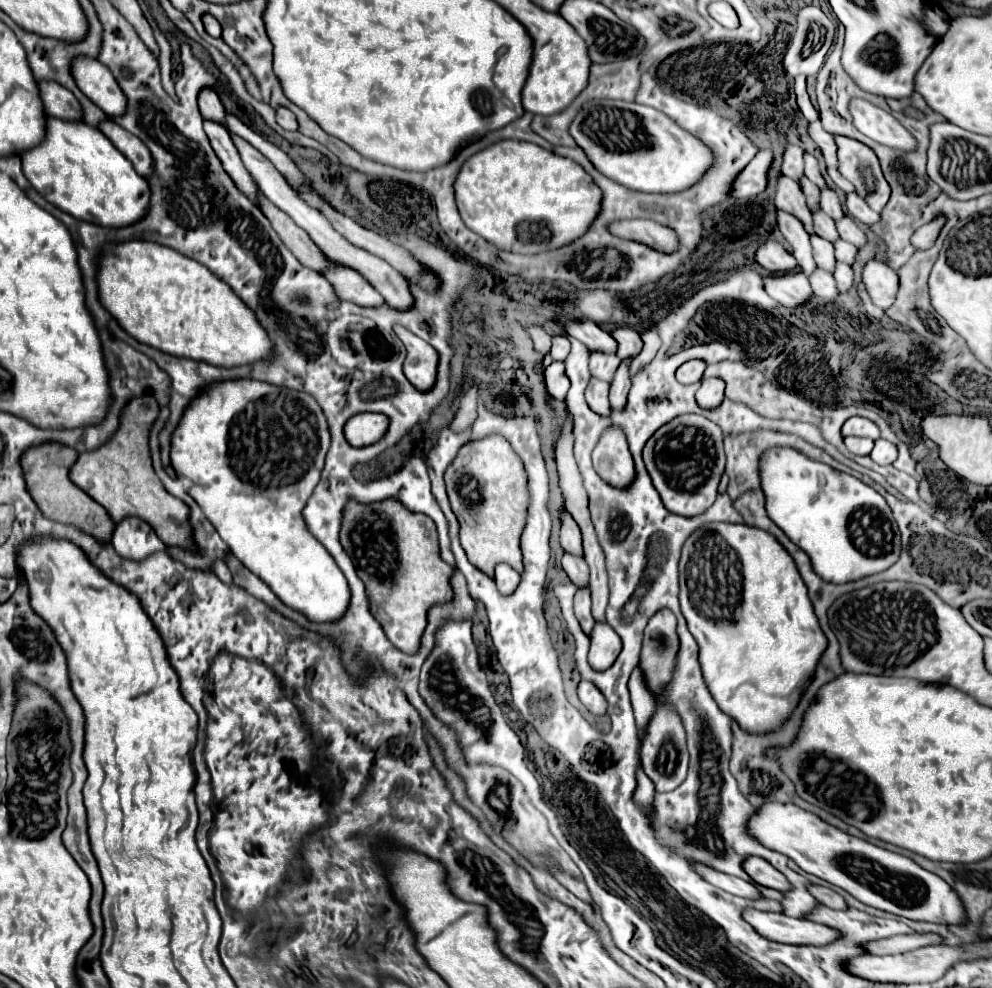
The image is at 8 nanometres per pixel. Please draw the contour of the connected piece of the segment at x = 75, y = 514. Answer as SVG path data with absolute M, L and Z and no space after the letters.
M44 442L40 446L28 448L20 458L28 494L32 494L32 500L38 504L40 512L46 518L74 524L80 530L84 530L86 534L94 536L96 540L110 540L112 530L114 530L114 522L112 522L110 514L68 478L68 470L76 458L78 458L76 450L72 450L70 446L58 444L58 442Z

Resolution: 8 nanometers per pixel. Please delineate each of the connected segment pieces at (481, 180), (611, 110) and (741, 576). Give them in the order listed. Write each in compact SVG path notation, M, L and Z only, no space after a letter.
M500 140L462 164L454 180L454 196L470 230L500 250L534 254L580 238L600 212L602 192L576 162L532 142Z
M596 100L576 114L568 126L574 142L606 178L640 192L680 192L698 182L712 164L712 152L696 136L680 130L666 114L624 100Z
M708 522L686 538L678 570L680 608L700 646L702 674L714 700L748 732L764 734L778 728L798 706L802 690L810 684L818 658L826 650L826 636L818 626L794 558L766 530Z

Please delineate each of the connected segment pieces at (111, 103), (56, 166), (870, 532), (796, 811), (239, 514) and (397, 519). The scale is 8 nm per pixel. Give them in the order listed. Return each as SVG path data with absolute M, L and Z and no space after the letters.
M74 58L72 76L76 78L80 90L108 116L124 114L126 96L118 82L112 78L112 72L96 58Z
M48 116L48 138L40 142L36 150L18 156L30 186L74 218L120 228L146 216L150 196L148 182L136 174L128 158L124 158L100 130L86 122L60 122L60 118Z
M782 446L760 456L760 486L772 522L806 550L816 574L844 584L892 566L900 556L900 530L886 500L858 478Z
M766 802L750 816L746 830L762 846L788 856L804 872L846 890L868 906L910 920L946 924L964 922L964 908L960 898L956 898L956 892L940 876L920 868L914 860L902 854L850 836L836 826L826 824L816 814L798 808L796 804Z
M254 378L224 380L224 382L214 382L212 386L208 386L208 390L204 390L204 394L200 394L200 398L196 398L196 402L188 404L188 410L182 414L176 430L170 436L170 464L176 470L178 480L184 484L186 492L196 500L196 504L202 508L202 512L212 522L212 526L216 528L220 538L228 544L230 552L250 572L260 576L286 606L298 610L298 612L304 612L308 616L308 620L314 620L314 622L328 622L328 620L340 618L346 612L348 600L350 600L348 582L346 582L342 570L330 558L328 550L310 534L310 530L306 528L306 522L302 518L302 510L304 510L310 494L314 492L316 484L320 482L320 474L322 474L322 468L324 468L324 456L328 452L328 446L330 446L328 422L324 418L324 412L318 406L318 402L310 394L304 394L304 392L298 392L298 390L288 390L286 386L276 386L276 384L260 382L260 380L254 380Z
M388 498L384 502L372 502L372 504L346 502L342 528L340 528L340 544L346 550L346 554L352 558L356 574L366 586L372 616L380 622L388 640L402 652L414 654L420 648L420 638L426 628L428 608L436 602L452 600L450 576L454 568L440 558L436 524L432 522L432 518L428 518L426 514L412 514L396 498Z

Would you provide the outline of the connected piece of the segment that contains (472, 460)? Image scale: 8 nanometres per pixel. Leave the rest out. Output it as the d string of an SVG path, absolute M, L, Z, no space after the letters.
M490 434L466 442L444 472L444 482L452 512L460 524L460 542L468 560L488 576L494 576L498 562L506 562L516 572L522 572L520 534L526 524L528 488L524 466L508 440L500 434Z

